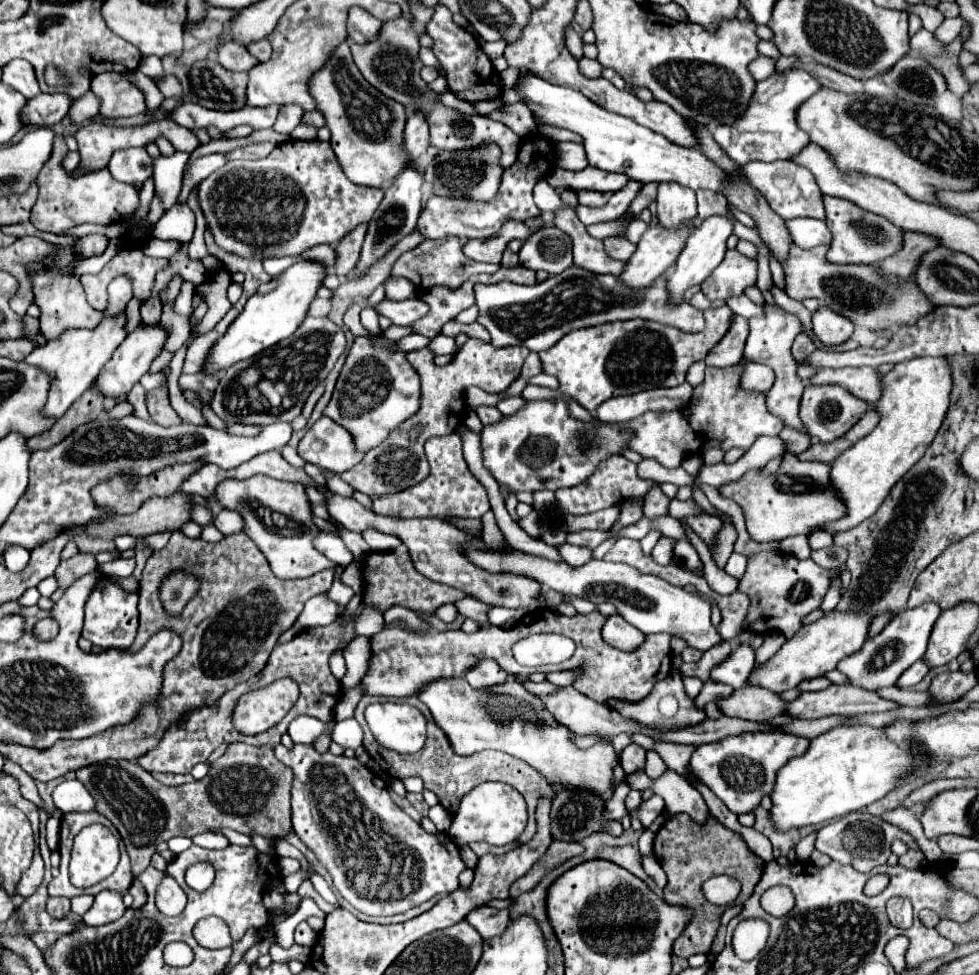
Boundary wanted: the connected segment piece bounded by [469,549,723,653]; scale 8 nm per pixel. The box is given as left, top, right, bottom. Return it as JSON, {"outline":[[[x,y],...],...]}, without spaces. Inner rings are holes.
{"outline":[[[469,549],[469,559],[475,561],[475,565],[487,571],[493,571],[493,573],[505,571],[505,573],[527,575],[539,581],[545,589],[555,589],[555,591],[561,591],[563,595],[577,595],[593,603],[609,601],[617,607],[617,613],[623,615],[627,623],[631,623],[635,629],[639,629],[645,635],[667,633],[667,635],[683,639],[689,647],[699,649],[701,653],[705,653],[707,649],[723,641],[719,631],[711,623],[711,605],[703,597],[699,597],[697,593],[687,593],[685,589],[675,587],[659,577],[639,573],[637,569],[631,569],[629,565],[607,563],[607,561],[589,561],[587,565],[579,569],[571,569],[567,563],[553,563],[549,559],[525,555],[521,551],[501,553],[495,549],[487,553]]]}

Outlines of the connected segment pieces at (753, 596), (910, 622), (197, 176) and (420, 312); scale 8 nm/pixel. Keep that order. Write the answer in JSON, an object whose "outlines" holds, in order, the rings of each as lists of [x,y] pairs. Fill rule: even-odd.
{"outlines":[[[[761,551],[747,557],[747,571],[739,583],[739,591],[751,599],[743,629],[751,633],[763,633],[763,625],[769,631],[781,631],[791,639],[799,629],[805,615],[817,609],[831,587],[833,577],[841,575],[841,569],[823,569],[813,559],[797,559],[781,551]]],[[[931,603],[897,613],[879,635],[869,639],[851,657],[845,657],[843,661],[839,661],[837,669],[847,677],[847,685],[861,687],[867,691],[879,691],[883,687],[895,685],[895,681],[901,677],[901,673],[923,657],[933,623],[937,621],[939,615],[941,615],[941,609]]],[[[215,153],[215,155],[207,155],[207,157],[201,157],[201,159],[189,161],[187,167],[185,167],[185,171],[183,171],[183,187],[181,187],[181,193],[179,193],[179,199],[177,201],[187,203],[191,189],[199,181],[203,181],[205,177],[209,177],[215,169],[219,169],[223,165],[225,165],[225,161],[223,161],[223,155],[221,153]]],[[[383,299],[373,309],[377,311],[377,315],[389,317],[393,325],[403,325],[403,327],[407,327],[407,323],[421,319],[429,311],[429,307],[419,299],[405,299],[405,301]]]]}

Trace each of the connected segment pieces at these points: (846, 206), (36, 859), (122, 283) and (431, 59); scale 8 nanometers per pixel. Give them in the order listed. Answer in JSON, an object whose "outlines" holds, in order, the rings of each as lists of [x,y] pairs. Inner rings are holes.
{"outlines":[[[[823,197],[825,205],[825,223],[833,235],[833,247],[827,253],[827,261],[831,263],[857,263],[857,265],[875,265],[881,259],[897,253],[901,249],[903,231],[895,229],[885,217],[879,217],[871,211],[863,211],[851,201],[837,197]]],[[[41,853],[33,855],[33,861],[29,865],[29,869],[21,875],[19,883],[17,883],[17,893],[19,895],[27,895],[27,893],[35,893],[35,889],[39,887],[41,879],[44,877],[44,862],[41,859]]],[[[119,275],[109,285],[109,313],[119,313],[125,309],[129,299],[133,297],[133,285],[127,275]]],[[[421,47],[419,51],[419,58],[422,61],[424,66],[432,66],[435,67],[441,76],[444,76],[443,69],[441,69],[441,65],[437,58],[435,57],[434,53],[431,51],[430,48]]]]}

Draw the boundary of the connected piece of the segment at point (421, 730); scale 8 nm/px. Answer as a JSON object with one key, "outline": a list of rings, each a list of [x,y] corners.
{"outline":[[[373,703],[365,711],[371,733],[379,745],[397,753],[415,753],[425,741],[425,717],[405,703]]]}

